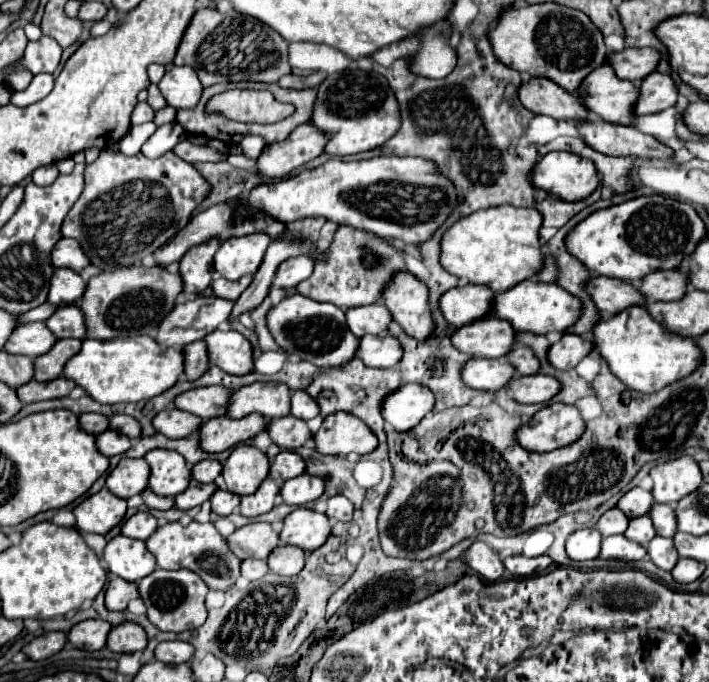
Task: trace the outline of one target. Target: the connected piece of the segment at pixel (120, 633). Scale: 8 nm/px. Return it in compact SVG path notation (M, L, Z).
M120 623L108 635L108 649L116 653L140 653L146 645L146 631L138 623Z

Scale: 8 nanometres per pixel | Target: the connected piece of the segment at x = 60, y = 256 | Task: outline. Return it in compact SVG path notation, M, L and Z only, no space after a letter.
M60 239L56 243L56 247L52 249L52 265L68 267L68 269L80 273L84 267L90 265L90 261L86 259L86 255L76 239Z

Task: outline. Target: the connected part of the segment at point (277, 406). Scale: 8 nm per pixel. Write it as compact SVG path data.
M252 383L232 393L228 415L246 417L260 413L268 421L290 415L290 389L284 383Z

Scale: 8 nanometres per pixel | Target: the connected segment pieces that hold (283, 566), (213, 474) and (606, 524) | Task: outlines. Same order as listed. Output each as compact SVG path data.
M294 545L276 547L276 551L268 557L268 567L276 575L298 575L304 567L304 551Z
M214 459L200 461L192 467L192 477L200 483L214 483L220 473L222 473L222 465L220 461L214 461Z
M614 507L614 509L606 511L600 517L600 521L596 523L596 527L600 529L600 533L604 537L608 537L608 535L624 535L624 531L628 527L628 521L630 519L626 515L622 515L622 511L618 511L618 507Z

